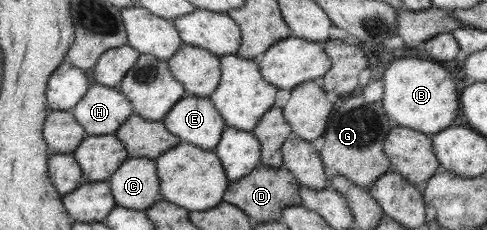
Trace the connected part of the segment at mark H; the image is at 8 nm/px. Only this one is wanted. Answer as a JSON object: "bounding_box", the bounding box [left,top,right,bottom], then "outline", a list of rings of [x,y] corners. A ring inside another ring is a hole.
{"bounding_box":[71,82,133,135],"outline":[[[93,82],[71,114],[88,135],[113,135],[115,130],[133,113],[129,100],[119,89]]]}

